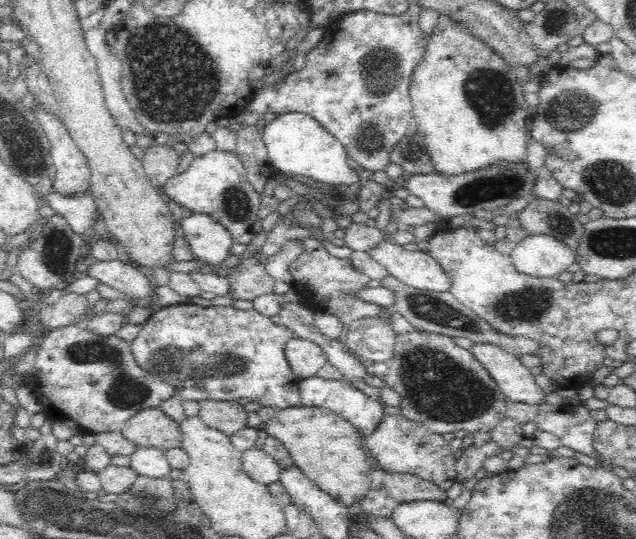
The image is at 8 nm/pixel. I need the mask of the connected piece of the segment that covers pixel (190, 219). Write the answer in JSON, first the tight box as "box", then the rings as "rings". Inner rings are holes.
{"box":[177,213,234,269],"rings":[[[192,213],[177,225],[183,230],[183,238],[192,250],[194,259],[207,264],[207,269],[230,256],[229,250],[234,238],[222,224],[208,214]]]}

